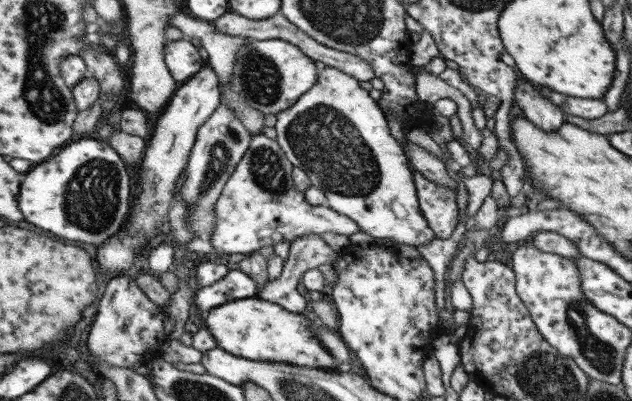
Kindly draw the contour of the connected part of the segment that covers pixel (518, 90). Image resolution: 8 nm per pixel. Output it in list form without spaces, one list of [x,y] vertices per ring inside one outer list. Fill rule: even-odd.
[[[519,74],[513,90],[513,102],[522,110],[524,117],[543,131],[556,131],[564,122],[561,109],[542,97],[542,94]]]

